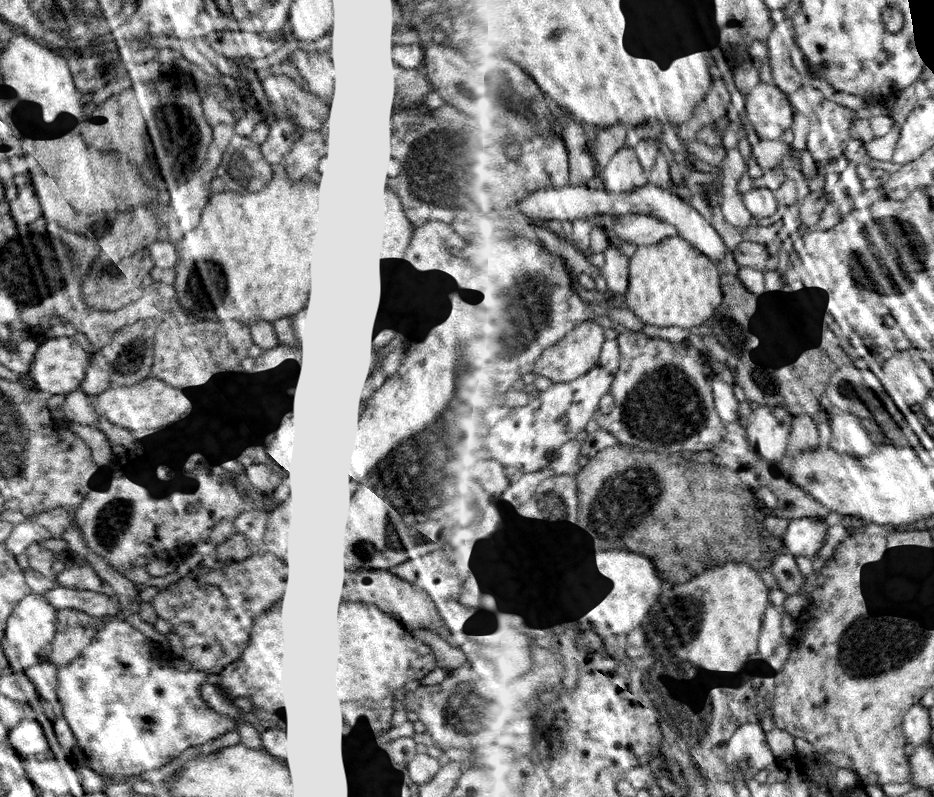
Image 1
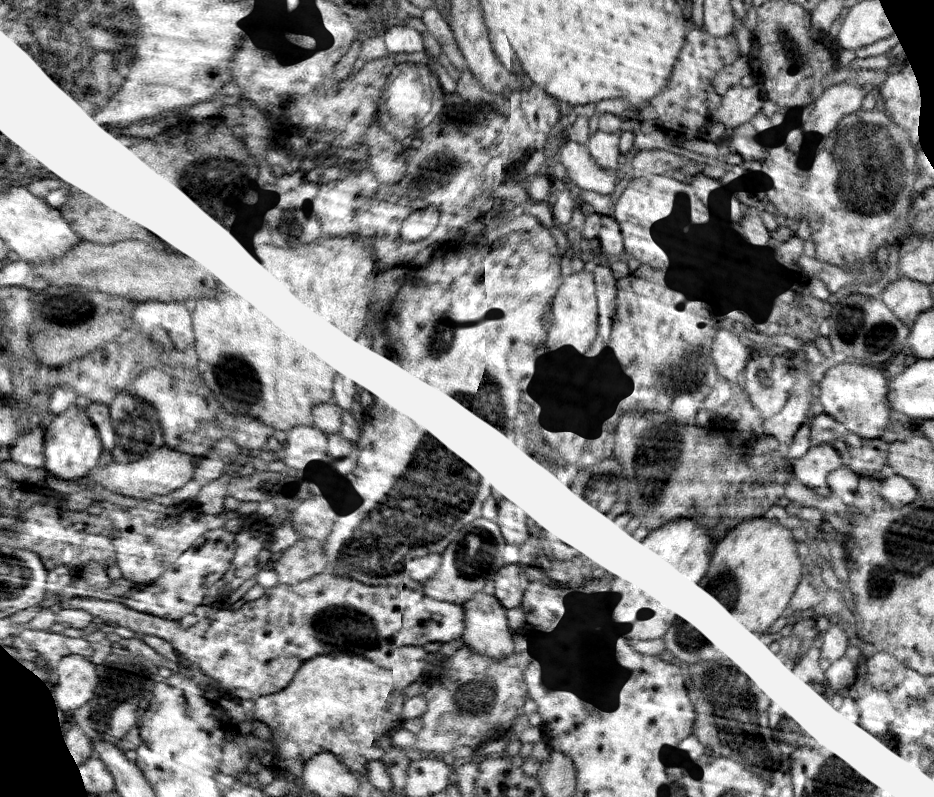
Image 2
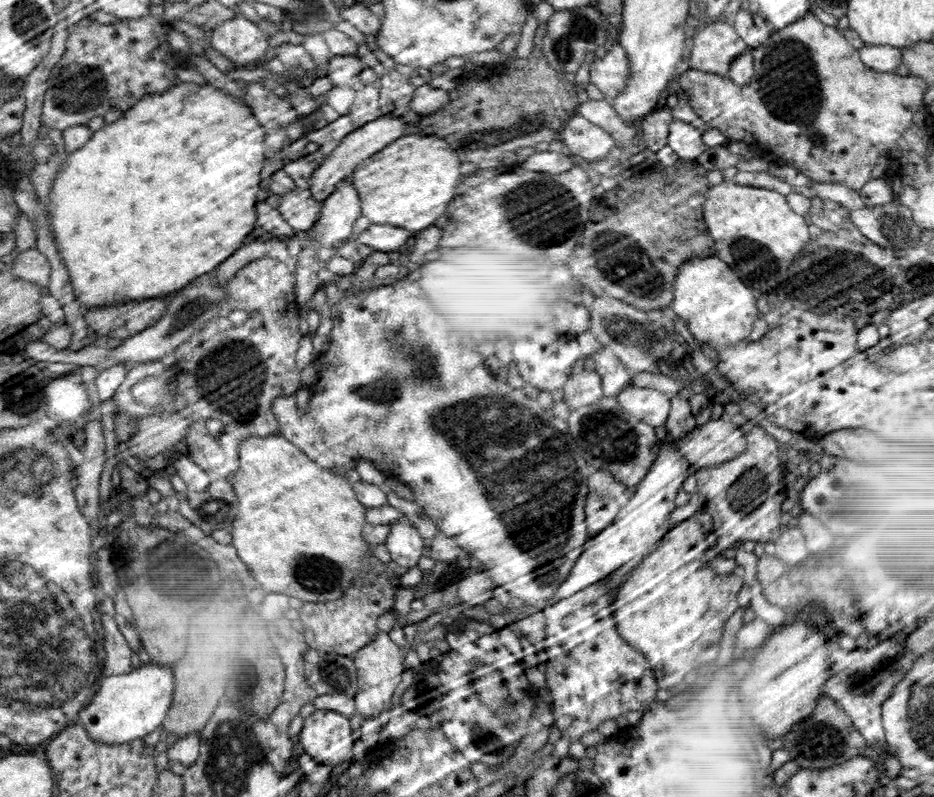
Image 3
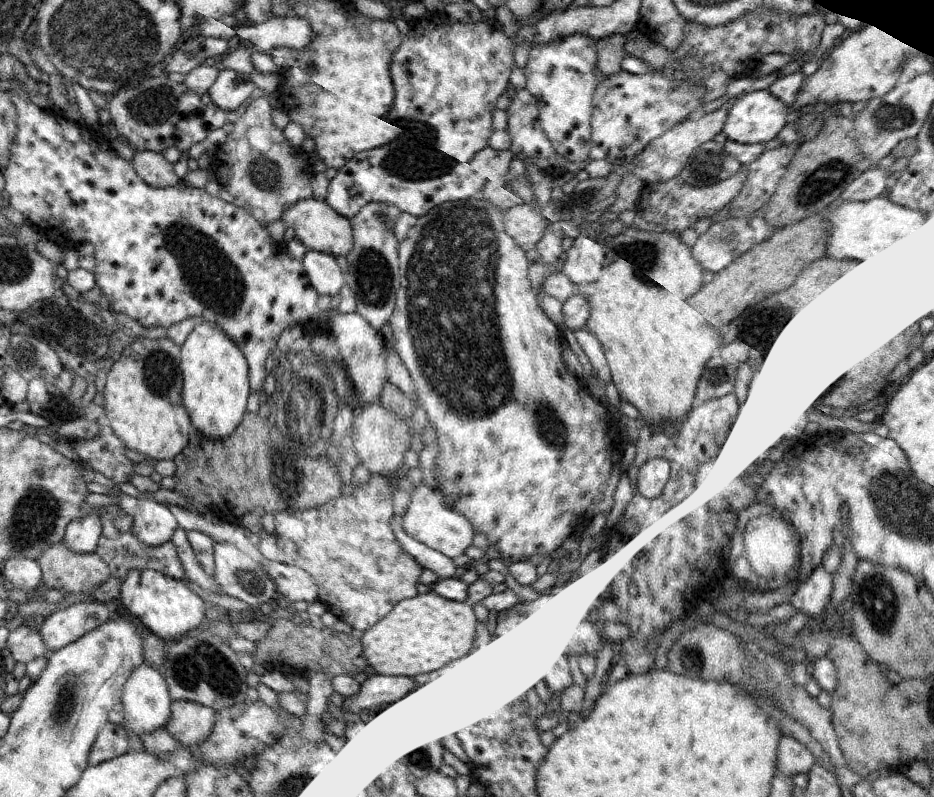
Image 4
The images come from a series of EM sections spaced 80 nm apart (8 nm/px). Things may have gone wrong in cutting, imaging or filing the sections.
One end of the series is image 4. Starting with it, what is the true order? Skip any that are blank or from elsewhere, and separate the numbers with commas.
4, 2, 3, 1

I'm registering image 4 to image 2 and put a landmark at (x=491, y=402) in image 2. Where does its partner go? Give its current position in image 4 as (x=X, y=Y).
(x=452, y=391)

